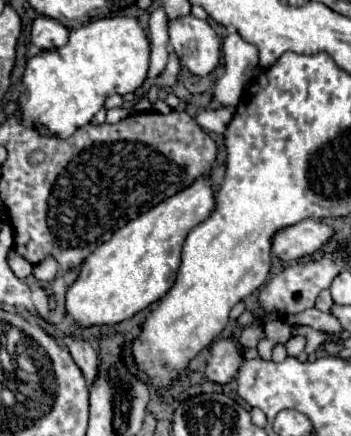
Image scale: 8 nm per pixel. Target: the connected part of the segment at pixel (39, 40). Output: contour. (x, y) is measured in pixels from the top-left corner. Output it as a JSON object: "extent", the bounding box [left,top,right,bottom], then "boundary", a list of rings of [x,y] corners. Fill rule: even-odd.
{"extent":[30,17,68,49],"boundary":[[[36,17],[32,21],[30,39],[40,49],[58,49],[68,41],[68,29],[50,17]]]}

